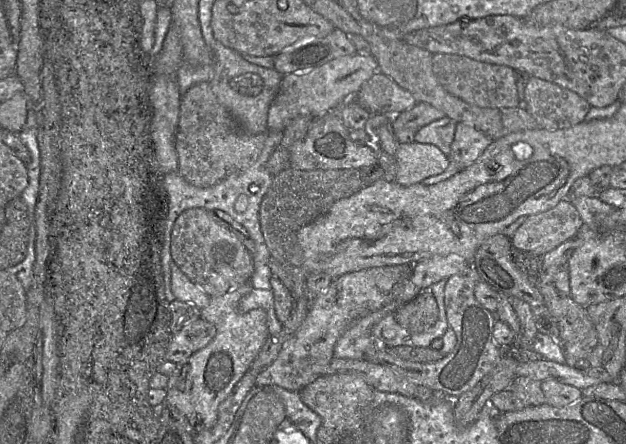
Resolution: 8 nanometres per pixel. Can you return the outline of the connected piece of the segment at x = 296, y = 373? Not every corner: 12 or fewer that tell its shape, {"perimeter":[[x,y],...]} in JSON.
{"perimeter":[[412,266],[332,279],[255,386],[299,392],[356,319],[421,291]]}

